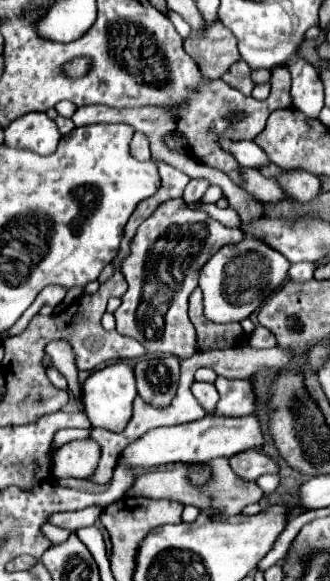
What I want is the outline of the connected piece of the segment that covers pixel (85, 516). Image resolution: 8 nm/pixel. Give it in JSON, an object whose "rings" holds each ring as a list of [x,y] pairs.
{"rings":[[[89,507],[83,511],[75,511],[75,513],[59,513],[59,515],[51,515],[49,523],[57,525],[57,527],[65,527],[65,529],[81,529],[81,527],[89,527],[93,525],[93,521],[99,517],[101,507]]]}

